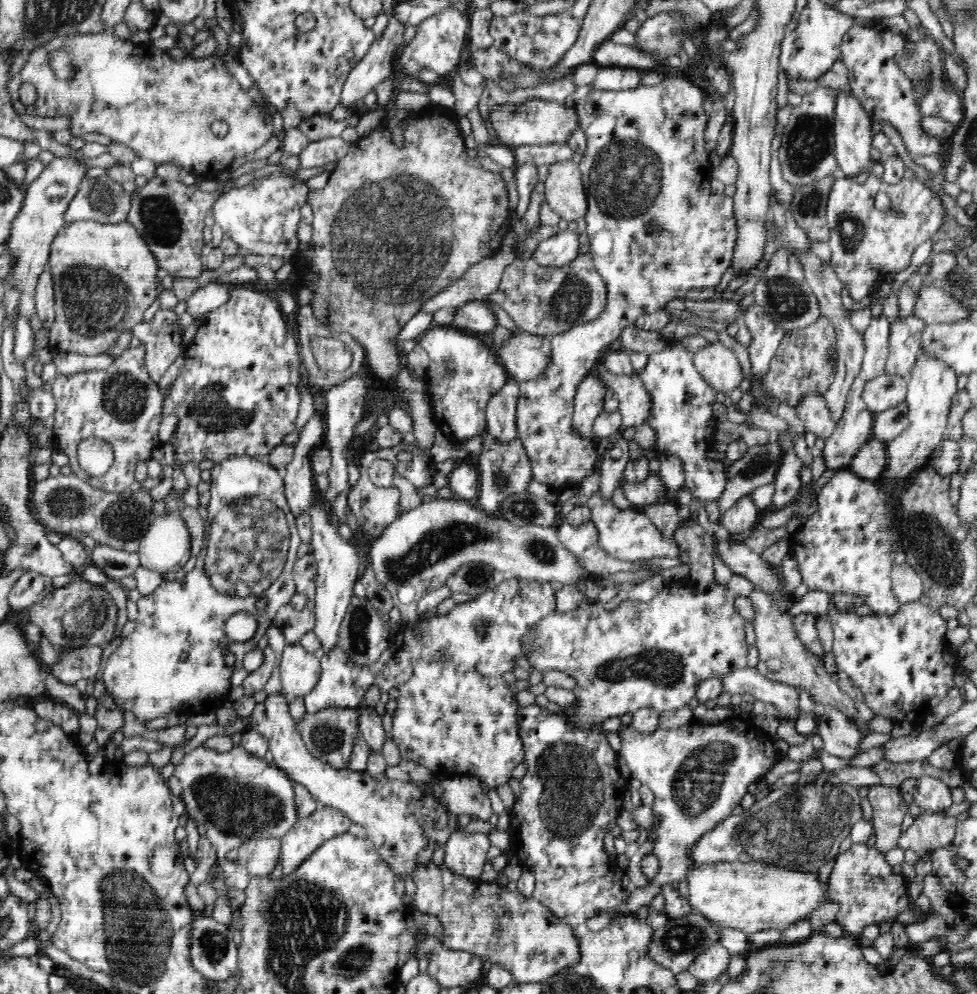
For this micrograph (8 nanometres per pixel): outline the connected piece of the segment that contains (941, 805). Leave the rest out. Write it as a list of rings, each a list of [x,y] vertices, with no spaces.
[[[934,777],[918,778],[913,792],[913,801],[922,811],[938,813],[952,806],[951,788]]]

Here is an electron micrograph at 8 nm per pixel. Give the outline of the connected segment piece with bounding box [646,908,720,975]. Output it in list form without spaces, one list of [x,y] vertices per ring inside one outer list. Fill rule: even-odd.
[[[693,908],[689,914],[680,918],[668,918],[664,926],[654,930],[650,946],[646,948],[646,951],[652,961],[668,968],[676,975],[678,971],[688,971],[688,967],[696,955],[704,951],[710,943],[719,942],[719,940],[720,934],[712,925],[712,921]]]

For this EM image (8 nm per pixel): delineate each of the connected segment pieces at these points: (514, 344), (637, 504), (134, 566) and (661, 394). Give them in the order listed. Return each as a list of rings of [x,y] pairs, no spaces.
[[[514,333],[510,344],[500,348],[500,360],[510,378],[520,382],[535,377],[550,360],[549,336]]]
[[[650,471],[649,477],[641,483],[624,484],[624,494],[633,508],[639,510],[645,505],[661,502],[666,498],[666,485],[658,471]]]
[[[97,542],[91,552],[89,563],[103,571],[108,579],[113,579],[116,582],[119,582],[121,578],[133,576],[141,566],[137,553],[118,550],[107,544]]]
[[[668,344],[662,352],[648,356],[648,364],[639,377],[651,395],[651,414],[646,421],[655,430],[654,450],[674,454],[684,462],[685,486],[703,504],[722,497],[727,478],[722,462],[706,458],[706,452],[713,448],[710,442],[714,442],[714,426],[718,423],[712,414],[717,392],[696,371],[692,356],[693,352],[684,347],[670,349]]]

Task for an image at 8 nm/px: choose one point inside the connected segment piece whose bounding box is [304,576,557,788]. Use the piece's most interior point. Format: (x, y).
(456, 714)

